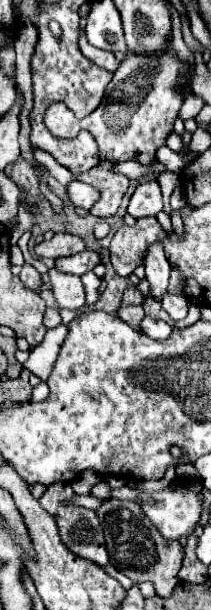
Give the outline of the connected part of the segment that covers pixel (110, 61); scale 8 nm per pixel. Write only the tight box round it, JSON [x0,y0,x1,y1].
[80,31,118,73]

